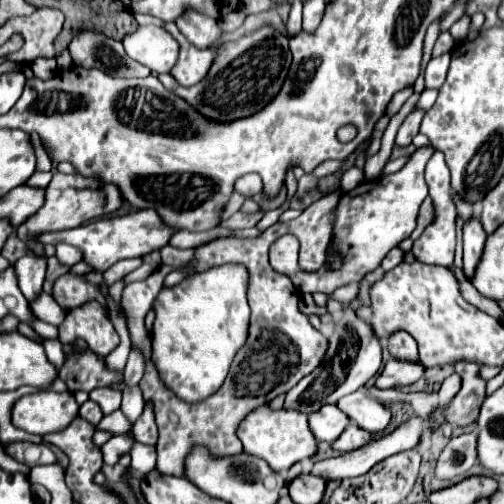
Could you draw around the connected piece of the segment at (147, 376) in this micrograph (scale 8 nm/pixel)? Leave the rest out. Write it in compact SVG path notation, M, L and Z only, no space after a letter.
M336 190L336 192L330 192L326 194L324 198L320 198L318 202L314 202L310 208L306 208L302 212L302 216L298 216L296 220L290 220L290 222L278 222L274 226L270 226L268 230L264 230L258 238L220 238L220 240L214 240L214 242L208 242L204 246L198 246L194 250L194 256L188 264L184 266L178 266L176 270L180 268L190 268L190 274L200 274L204 272L204 268L216 268L216 266L222 266L222 264L242 264L248 274L250 274L250 280L248 280L248 304L250 304L250 332L248 332L248 340L246 344L238 350L238 354L234 356L234 362L230 366L230 372L224 380L224 384L220 386L218 392L214 392L212 396L208 396L206 400L202 402L196 402L196 404L188 404L184 400L180 400L158 376L158 370L152 362L152 336L150 332L146 330L144 326L144 318L146 318L146 312L152 308L152 302L156 300L158 292L162 290L162 282L164 278L172 272L172 266L166 266L166 264L160 264L146 280L142 282L130 282L126 288L124 288L124 294L122 294L122 310L126 312L126 320L128 320L128 332L130 332L130 340L132 340L132 348L142 352L144 356L144 362L146 362L146 368L144 368L144 376L140 380L140 390L142 390L142 396L144 396L144 402L152 402L154 406L154 416L156 416L156 426L158 426L158 444L156 444L156 452L158 452L158 464L156 468L162 472L162 474L170 474L170 476L184 476L184 460L188 456L188 452L192 450L194 444L204 444L210 448L212 454L222 454L222 456L228 456L228 454L240 454L242 452L242 444L240 440L236 438L236 428L240 424L240 420L256 410L258 406L262 404L268 404L270 400L274 400L278 394L284 394L288 390L292 390L304 376L308 376L318 364L320 360L324 358L324 348L328 348L328 340L316 330L312 328L312 324L308 322L308 318L298 310L298 298L300 298L300 292L294 288L292 280L280 272L274 272L270 262L268 262L268 248L272 246L272 242L276 242L280 236L284 234L294 234L298 240L300 240L300 268L302 270L320 270L324 266L324 256L326 256L326 248L332 240L332 228L334 228L334 212L336 212L336 206L342 198L342 190Z

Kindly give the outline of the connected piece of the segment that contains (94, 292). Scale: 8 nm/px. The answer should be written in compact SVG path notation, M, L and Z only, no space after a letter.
M68 272L54 282L52 296L64 310L74 310L78 306L84 306L86 302L100 300L102 292L98 286L92 286L86 278Z

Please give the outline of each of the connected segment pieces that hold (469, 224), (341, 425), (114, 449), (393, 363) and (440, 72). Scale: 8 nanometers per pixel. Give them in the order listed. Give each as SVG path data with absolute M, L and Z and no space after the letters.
M478 212L472 214L472 218L466 220L464 224L464 274L470 278L472 270L480 262L480 254L486 242L486 232L480 224Z
M334 404L322 406L320 410L312 412L308 418L308 426L314 438L324 442L336 440L336 436L340 436L340 432L344 432L348 424L350 424L350 418L344 416L344 412L340 412Z
M120 434L120 436L114 436L110 438L100 450L102 450L102 458L104 458L104 464L110 464L114 466L122 454L130 452L132 448L132 434Z
M390 358L382 370L382 374L376 380L376 386L386 390L386 388L394 388L396 384L406 386L406 384L414 384L416 380L420 380L426 374L426 366L420 362L410 362L410 360L396 360Z
M450 52L442 54L440 58L432 58L426 66L426 72L424 72L424 88L430 90L430 88L440 88L444 84L444 78L446 78L446 70L448 70L448 60L450 60Z

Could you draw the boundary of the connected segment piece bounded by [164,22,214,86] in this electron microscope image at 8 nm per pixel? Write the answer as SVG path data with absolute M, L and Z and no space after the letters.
M174 22L166 23L164 28L172 34L179 44L178 62L174 64L174 68L170 70L172 78L180 84L180 86L192 86L198 84L200 78L204 78L204 72L208 72L208 64L212 64L212 56L214 50L198 50L196 46L192 46L186 38L178 30Z

